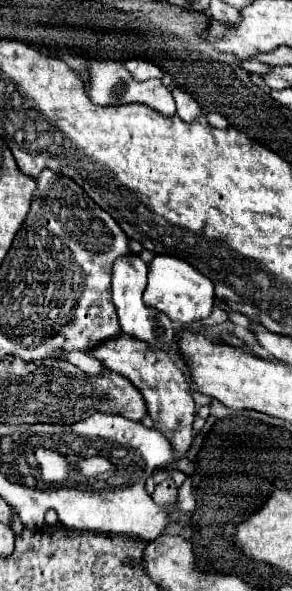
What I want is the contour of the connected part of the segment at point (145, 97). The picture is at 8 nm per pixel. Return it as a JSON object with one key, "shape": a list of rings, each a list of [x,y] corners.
{"shape":[[[91,62],[89,66],[89,92],[91,92],[91,100],[99,106],[107,106],[107,104],[131,104],[131,102],[141,102],[157,112],[161,112],[163,116],[171,118],[175,114],[175,100],[169,88],[165,88],[161,84],[161,80],[147,80],[147,82],[135,82],[131,78],[131,74],[127,74],[127,70],[121,64],[115,62]]]}

